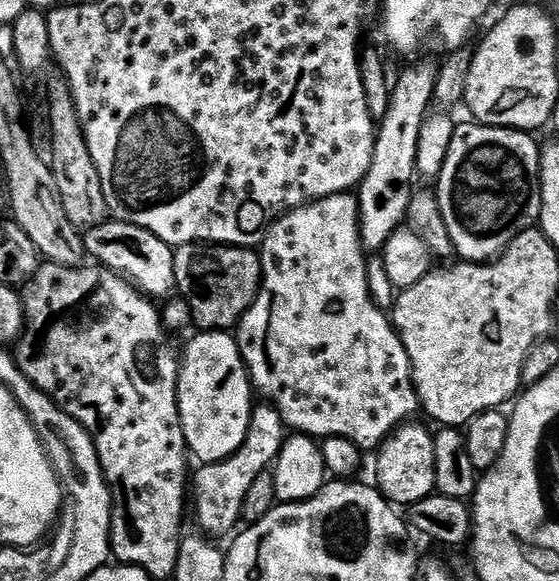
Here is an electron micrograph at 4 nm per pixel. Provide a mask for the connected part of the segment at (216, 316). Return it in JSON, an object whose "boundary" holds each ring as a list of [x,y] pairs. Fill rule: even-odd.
{"boundary":[[[184,245],[174,248],[175,286],[187,294],[191,315],[200,332],[222,331],[227,315],[242,319],[263,282],[263,264],[254,250],[226,245]],[[255,254],[255,255],[254,255]]]}

